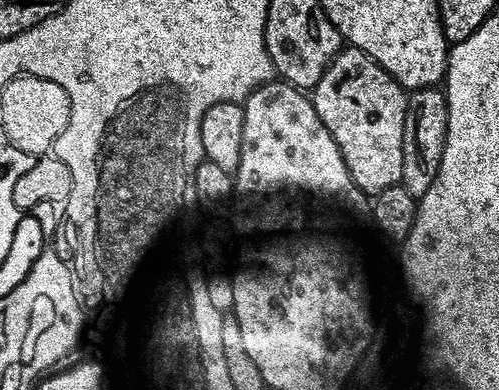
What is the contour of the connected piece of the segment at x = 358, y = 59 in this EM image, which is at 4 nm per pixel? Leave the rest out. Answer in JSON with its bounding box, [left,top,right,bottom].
[311,46,409,198]

